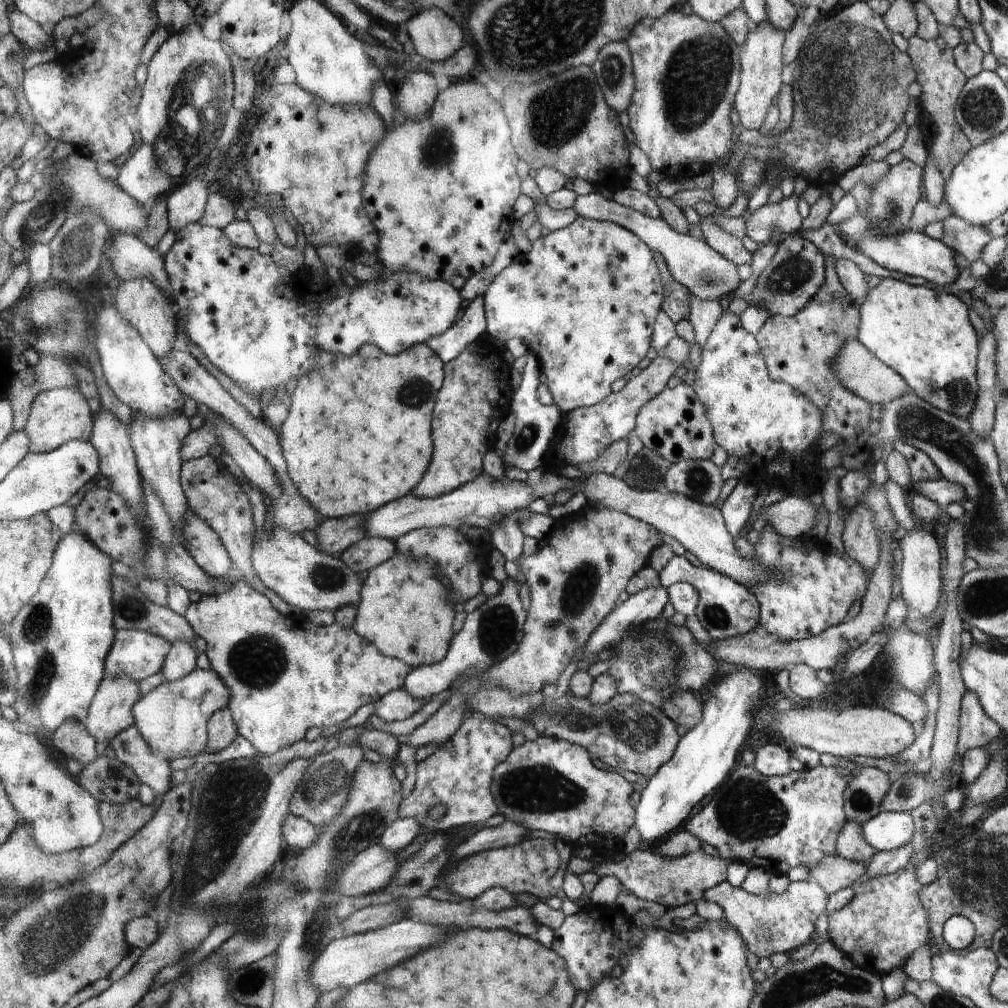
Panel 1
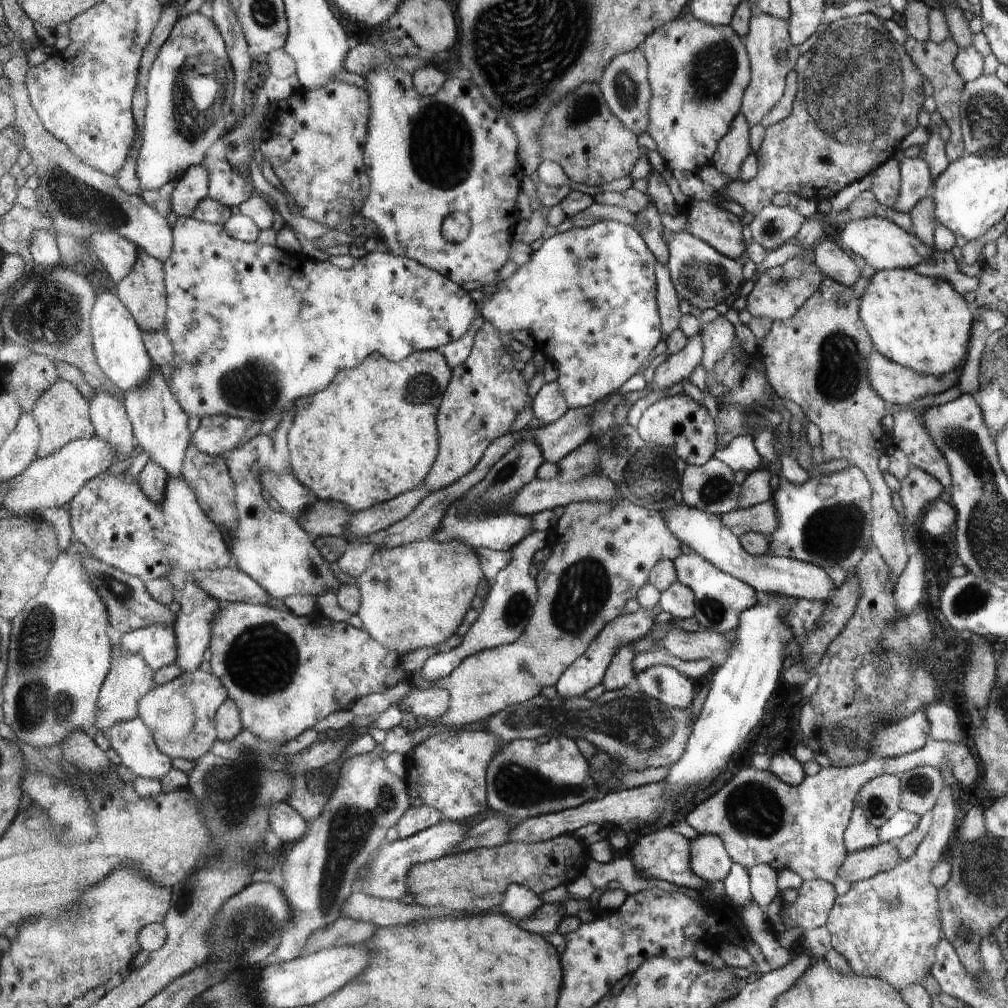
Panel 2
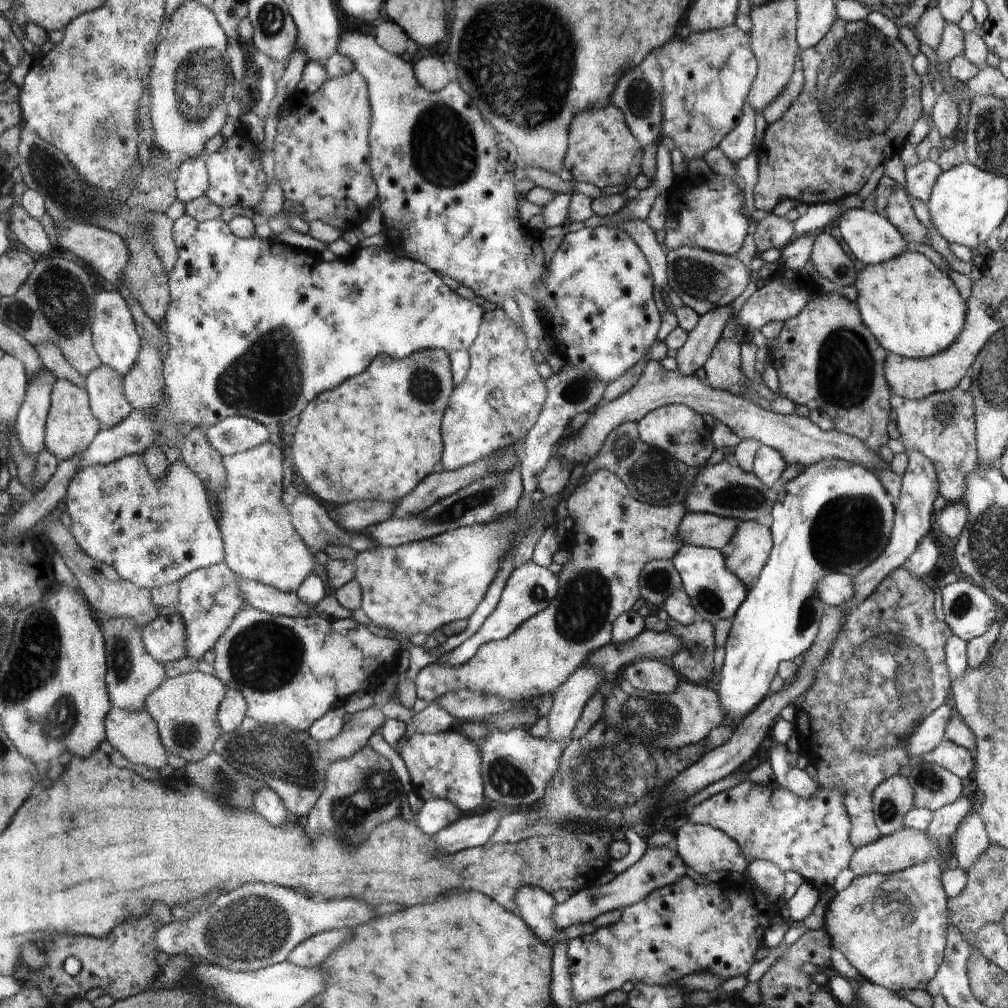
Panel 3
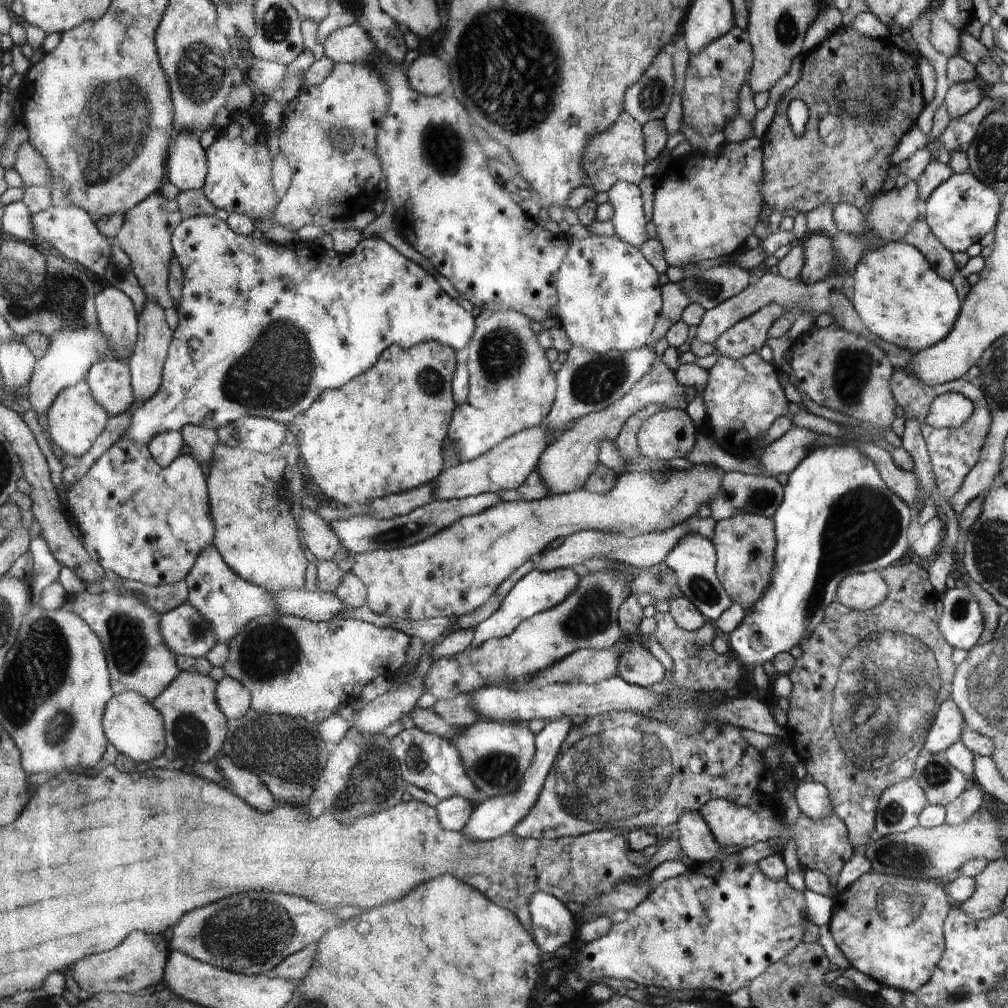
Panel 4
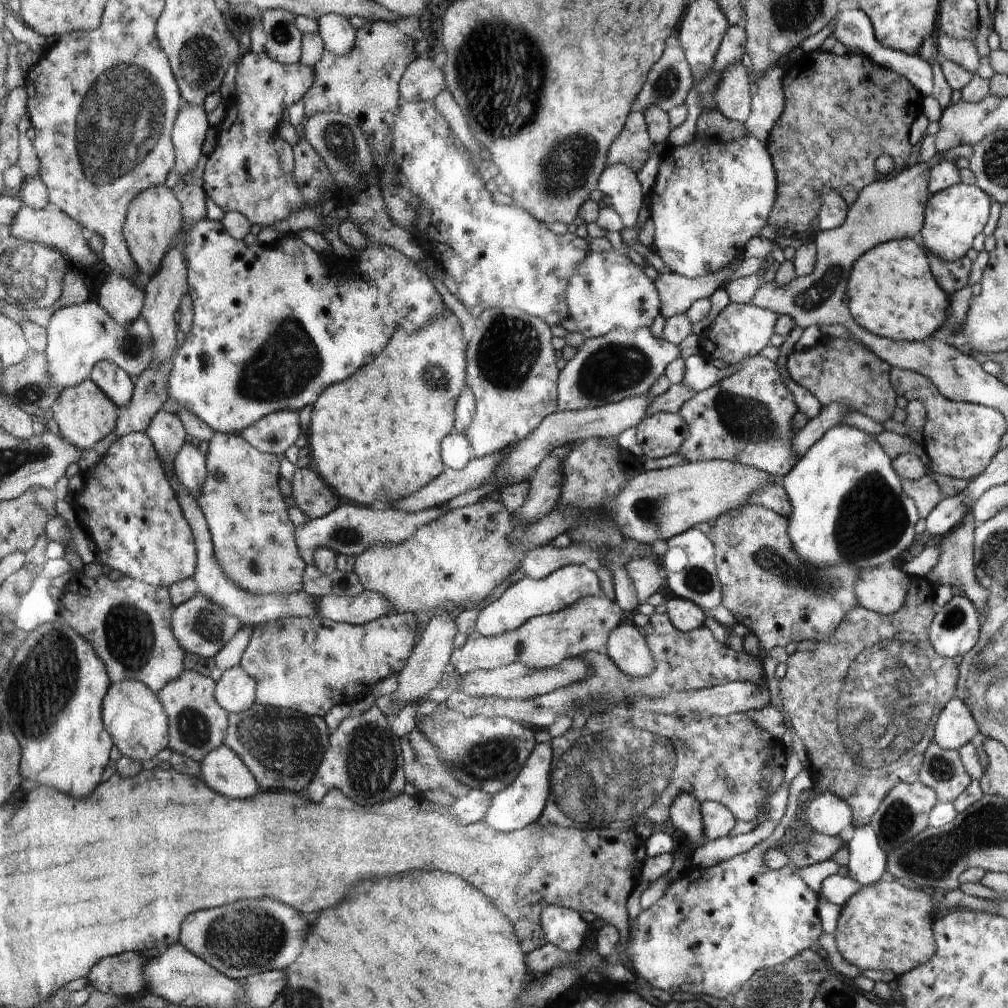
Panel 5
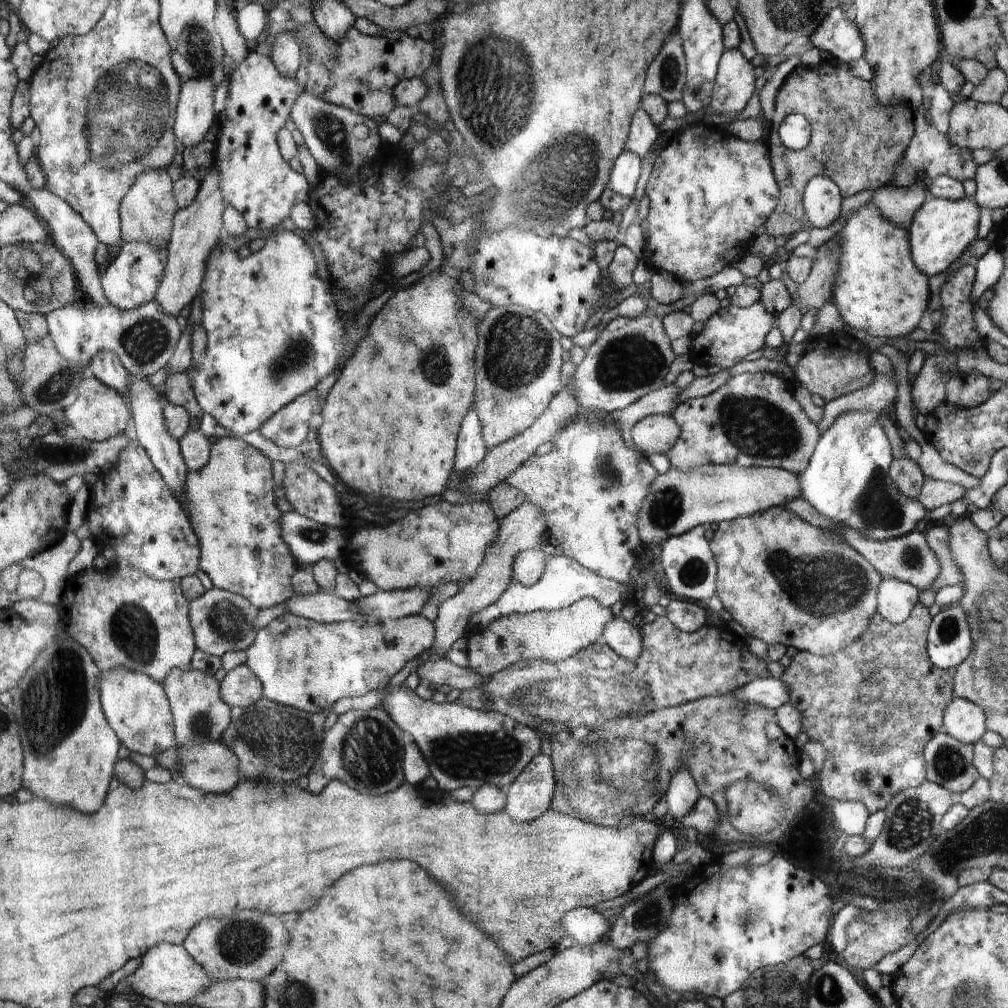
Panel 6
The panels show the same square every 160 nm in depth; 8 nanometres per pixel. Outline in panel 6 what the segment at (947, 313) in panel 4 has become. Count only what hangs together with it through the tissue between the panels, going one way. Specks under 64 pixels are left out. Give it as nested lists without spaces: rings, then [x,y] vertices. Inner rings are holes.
[[[871,201],[858,212],[852,212],[840,232],[840,262],[832,290],[833,303],[838,307],[845,324],[866,331],[870,337],[904,338],[916,328],[925,325],[930,312],[929,277],[916,268],[910,254],[910,238],[907,230],[888,222]]]

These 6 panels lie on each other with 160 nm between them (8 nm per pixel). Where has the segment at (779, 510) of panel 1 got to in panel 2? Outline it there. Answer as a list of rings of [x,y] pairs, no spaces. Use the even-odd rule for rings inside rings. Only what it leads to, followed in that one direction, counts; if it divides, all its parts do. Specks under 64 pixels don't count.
[[[772,500],[748,508],[740,507],[720,518],[730,529],[730,532],[737,537],[750,531],[770,537],[781,526],[781,522],[778,520],[777,507]]]

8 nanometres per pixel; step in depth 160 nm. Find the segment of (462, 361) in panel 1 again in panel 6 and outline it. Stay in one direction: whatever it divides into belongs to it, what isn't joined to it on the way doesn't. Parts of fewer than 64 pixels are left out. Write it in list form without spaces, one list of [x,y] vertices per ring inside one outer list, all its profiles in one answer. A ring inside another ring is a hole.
[[[519,305],[492,307],[478,328],[476,399],[472,408],[482,424],[487,449],[523,435],[562,390],[560,333],[542,312]]]

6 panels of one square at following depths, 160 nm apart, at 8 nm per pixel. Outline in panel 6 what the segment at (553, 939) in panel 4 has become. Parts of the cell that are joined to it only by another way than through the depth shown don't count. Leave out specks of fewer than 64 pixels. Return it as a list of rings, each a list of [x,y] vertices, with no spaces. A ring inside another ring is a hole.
[[[578,907],[563,917],[562,928],[564,937],[572,938],[574,945],[589,945],[607,938],[612,928],[612,920],[606,919],[592,907]]]

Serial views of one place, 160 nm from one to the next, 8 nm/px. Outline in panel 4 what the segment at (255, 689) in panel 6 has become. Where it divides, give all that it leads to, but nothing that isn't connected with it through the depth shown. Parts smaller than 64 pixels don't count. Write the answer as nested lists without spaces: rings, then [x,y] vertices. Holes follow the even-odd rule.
[[[225,676],[218,681],[217,705],[228,720],[242,718],[252,708],[251,692],[240,681]]]

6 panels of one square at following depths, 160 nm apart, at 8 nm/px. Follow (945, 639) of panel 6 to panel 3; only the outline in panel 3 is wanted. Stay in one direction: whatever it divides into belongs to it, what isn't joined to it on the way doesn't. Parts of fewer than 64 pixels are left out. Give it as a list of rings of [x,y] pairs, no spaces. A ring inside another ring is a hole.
[[[968,578],[944,587],[942,591],[945,623],[958,638],[968,642],[982,636],[996,619],[995,600]]]

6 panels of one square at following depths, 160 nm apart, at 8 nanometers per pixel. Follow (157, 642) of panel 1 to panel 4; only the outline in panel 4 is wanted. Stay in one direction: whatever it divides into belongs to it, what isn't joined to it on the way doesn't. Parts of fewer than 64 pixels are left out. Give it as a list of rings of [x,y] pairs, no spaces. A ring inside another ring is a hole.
[[[188,602],[160,614],[159,631],[176,656],[204,658],[218,642],[213,624]]]

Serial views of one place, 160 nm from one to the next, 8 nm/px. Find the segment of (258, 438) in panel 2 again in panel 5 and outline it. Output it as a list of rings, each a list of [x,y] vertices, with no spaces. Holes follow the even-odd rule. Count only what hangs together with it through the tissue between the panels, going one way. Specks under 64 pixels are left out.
[[[214,433],[205,456],[208,478],[202,483],[197,503],[210,529],[214,558],[228,582],[255,595],[285,595],[304,590],[304,572],[308,565],[304,564],[297,547],[296,525],[288,520],[288,506],[278,488],[278,455],[262,454],[240,434]]]

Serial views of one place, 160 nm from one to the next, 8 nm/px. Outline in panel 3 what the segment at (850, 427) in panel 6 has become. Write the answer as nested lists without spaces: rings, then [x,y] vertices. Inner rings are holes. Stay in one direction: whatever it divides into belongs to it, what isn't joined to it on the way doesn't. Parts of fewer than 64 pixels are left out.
[[[824,459],[811,464],[807,466],[802,473],[782,486],[782,490],[778,493],[777,503],[773,506],[773,521],[769,526],[773,533],[772,552],[768,558],[768,562],[765,564],[764,570],[762,570],[760,574],[760,578],[757,580],[757,584],[748,590],[748,598],[741,604],[740,610],[732,617],[732,627],[725,643],[724,663],[719,672],[719,680],[716,682],[715,687],[713,687],[719,694],[723,709],[733,720],[733,724],[738,724],[738,722],[743,719],[743,716],[753,711],[754,708],[758,706],[758,702],[764,699],[764,696],[768,694],[770,682],[772,682],[772,678],[776,676],[776,672],[779,671],[782,660],[792,661],[794,656],[806,653],[809,648],[813,646],[826,610],[826,605],[819,597],[819,583],[821,580],[832,573],[843,573],[844,575],[855,577],[863,568],[868,567],[881,553],[885,552],[885,548],[891,539],[896,520],[896,504],[892,502],[892,495],[884,489],[884,486],[880,483],[880,479],[870,469],[860,466],[859,464],[851,463],[850,461],[841,461],[838,459]]]

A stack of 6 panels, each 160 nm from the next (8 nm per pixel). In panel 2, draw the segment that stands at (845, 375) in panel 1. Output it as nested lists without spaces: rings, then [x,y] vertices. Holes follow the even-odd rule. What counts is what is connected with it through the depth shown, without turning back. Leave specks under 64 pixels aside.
[[[876,349],[871,353],[869,360],[869,372],[871,385],[883,399],[890,401],[891,405],[909,405],[924,396],[936,396],[946,390],[952,390],[958,384],[961,376],[960,371],[948,371],[943,375],[925,375],[899,365],[897,362],[885,357]],[[960,375],[960,376],[959,376]]]

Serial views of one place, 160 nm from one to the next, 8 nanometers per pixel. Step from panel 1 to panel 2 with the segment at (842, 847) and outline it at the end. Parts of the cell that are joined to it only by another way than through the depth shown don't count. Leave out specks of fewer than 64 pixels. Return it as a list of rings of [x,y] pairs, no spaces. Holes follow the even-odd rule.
[[[858,806],[854,807],[844,841],[850,853],[876,846],[880,842],[878,829],[869,823],[868,817]]]

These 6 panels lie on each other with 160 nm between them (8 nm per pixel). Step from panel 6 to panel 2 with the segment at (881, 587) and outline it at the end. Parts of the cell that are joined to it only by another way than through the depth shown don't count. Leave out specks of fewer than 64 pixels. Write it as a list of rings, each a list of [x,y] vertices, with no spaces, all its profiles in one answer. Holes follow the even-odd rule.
[[[683,502],[678,507],[662,512],[670,530],[682,543],[688,545],[692,552],[700,553],[719,569],[738,577],[758,592],[778,593],[792,599],[808,599],[824,603],[836,590],[834,581],[823,567],[795,561],[790,557],[777,557],[770,552],[758,556],[751,555],[740,544],[739,537],[730,532],[718,515],[690,508]]]

